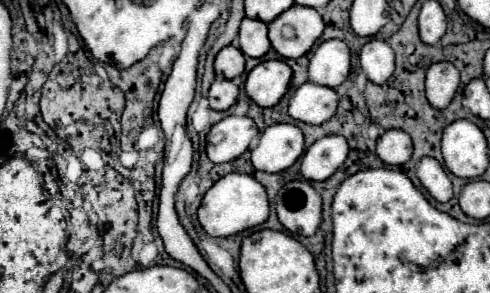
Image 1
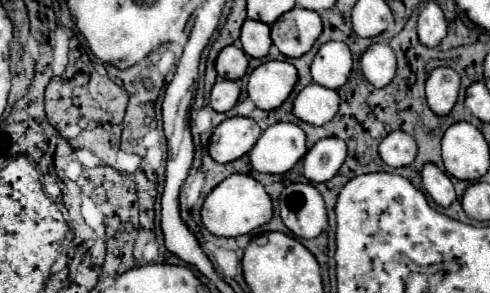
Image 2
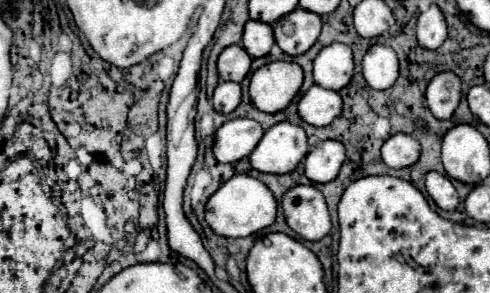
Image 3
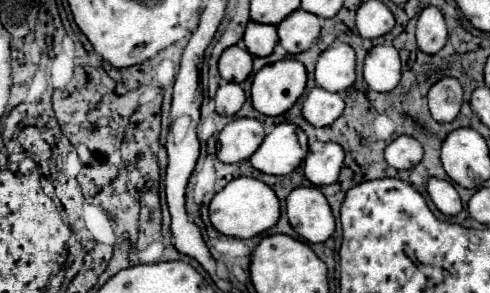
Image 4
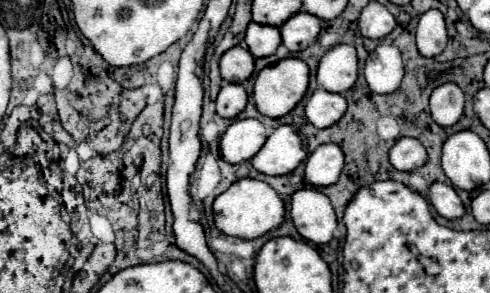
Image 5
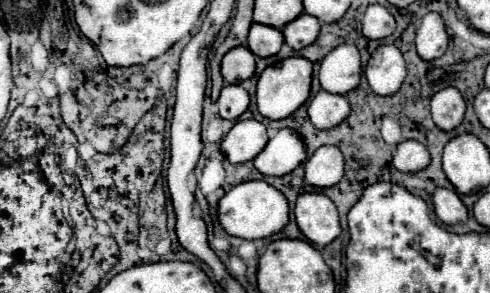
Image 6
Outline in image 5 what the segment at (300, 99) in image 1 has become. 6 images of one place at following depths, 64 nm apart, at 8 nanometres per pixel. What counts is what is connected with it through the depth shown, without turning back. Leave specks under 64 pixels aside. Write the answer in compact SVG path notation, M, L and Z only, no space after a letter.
M322 88L314 90L314 94L306 102L306 118L316 128L328 128L336 124L346 112L346 100L342 94L332 94Z

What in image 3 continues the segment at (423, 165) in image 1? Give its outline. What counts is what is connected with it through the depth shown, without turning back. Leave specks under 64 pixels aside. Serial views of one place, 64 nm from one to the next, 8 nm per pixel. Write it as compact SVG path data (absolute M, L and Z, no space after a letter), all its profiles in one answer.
M432 170L426 174L426 192L442 210L454 210L458 206L458 194L452 182L440 172Z

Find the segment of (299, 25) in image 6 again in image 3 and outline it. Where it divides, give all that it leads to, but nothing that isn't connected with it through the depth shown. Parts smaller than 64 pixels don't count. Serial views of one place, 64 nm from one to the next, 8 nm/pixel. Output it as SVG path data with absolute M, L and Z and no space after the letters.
M296 8L274 24L274 40L286 54L300 56L310 50L320 36L320 30L322 20L318 14Z

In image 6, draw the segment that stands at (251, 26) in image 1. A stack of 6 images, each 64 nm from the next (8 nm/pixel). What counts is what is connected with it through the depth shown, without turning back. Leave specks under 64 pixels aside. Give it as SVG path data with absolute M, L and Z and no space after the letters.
M256 22L252 24L250 34L248 34L248 46L254 56L260 56L260 58L274 56L278 54L282 42L284 42L284 36L278 28L256 24Z

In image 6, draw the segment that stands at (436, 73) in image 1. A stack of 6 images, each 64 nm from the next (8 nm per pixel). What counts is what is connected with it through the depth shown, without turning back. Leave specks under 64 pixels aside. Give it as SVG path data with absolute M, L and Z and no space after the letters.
M448 86L432 96L432 120L440 130L454 130L464 118L464 110L466 102L454 86Z

